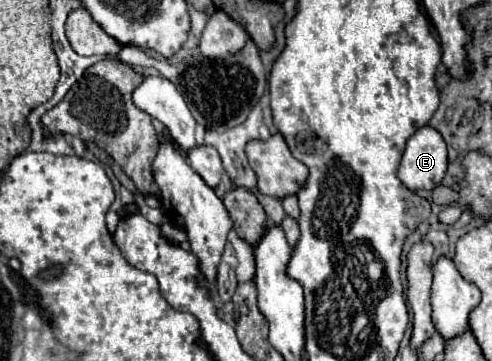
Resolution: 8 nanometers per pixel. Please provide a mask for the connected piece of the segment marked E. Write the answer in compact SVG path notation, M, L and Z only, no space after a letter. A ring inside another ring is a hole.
M426 124L410 136L398 168L398 178L412 190L432 190L442 182L446 166L446 142L436 128Z

